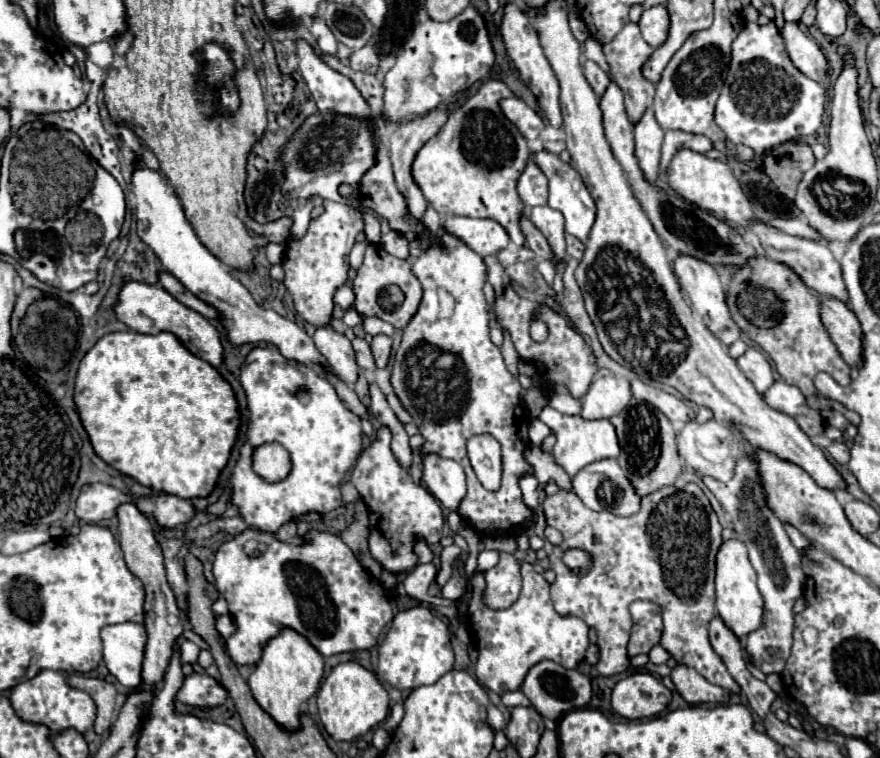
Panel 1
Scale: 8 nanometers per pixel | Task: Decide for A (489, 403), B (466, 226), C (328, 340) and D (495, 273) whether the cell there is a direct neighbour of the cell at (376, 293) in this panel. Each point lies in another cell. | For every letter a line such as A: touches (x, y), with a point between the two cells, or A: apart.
A: touches (421, 295)
B: apart
C: apart
D: apart

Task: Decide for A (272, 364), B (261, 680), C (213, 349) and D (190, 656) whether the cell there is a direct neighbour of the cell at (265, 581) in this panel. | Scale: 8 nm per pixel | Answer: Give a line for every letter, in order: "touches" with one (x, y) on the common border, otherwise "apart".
A: touches (262, 530)
B: touches (295, 632)
C: apart
D: apart

